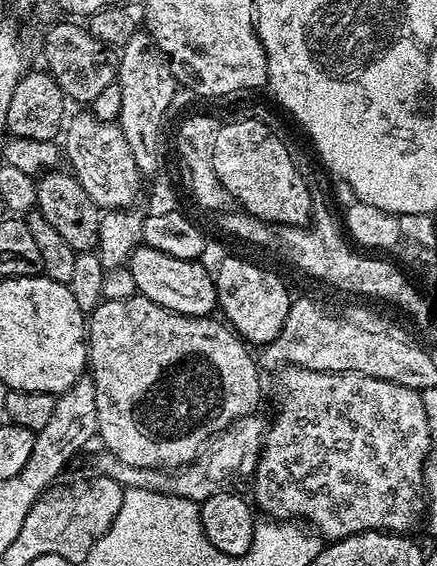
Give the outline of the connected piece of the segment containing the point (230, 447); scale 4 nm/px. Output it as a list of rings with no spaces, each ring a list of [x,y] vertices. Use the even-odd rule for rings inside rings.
[[[258,413],[248,414],[246,418],[239,419],[234,426],[215,435],[207,443],[205,449],[193,462],[187,463],[185,468],[175,468],[168,472],[166,469],[140,470],[138,468],[123,468],[118,472],[119,482],[128,487],[145,486],[158,488],[164,492],[182,494],[194,502],[203,503],[210,494],[226,487],[232,479],[239,475],[254,475],[255,466],[259,462],[259,454],[263,451],[263,435],[265,422],[259,419]]]

